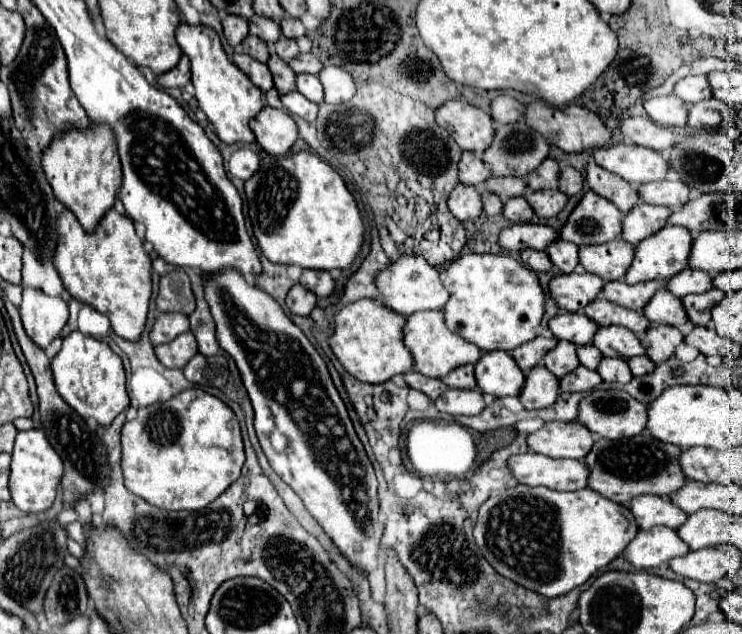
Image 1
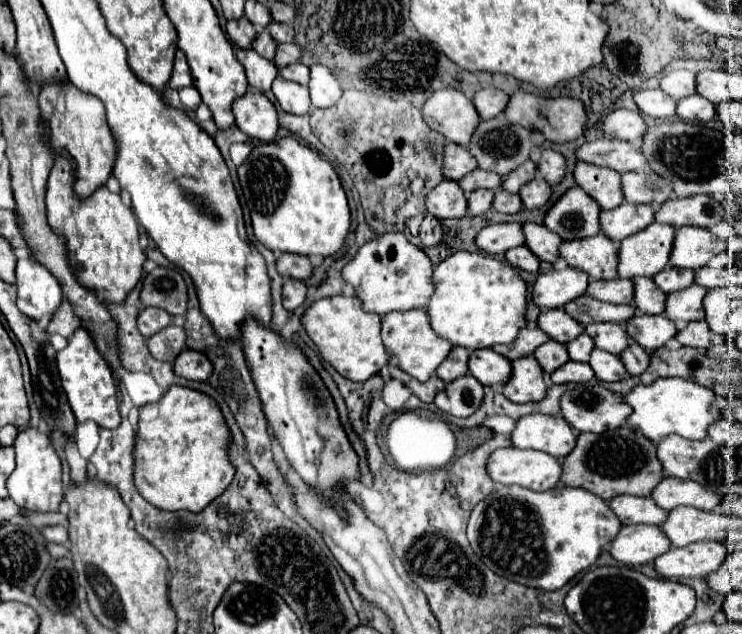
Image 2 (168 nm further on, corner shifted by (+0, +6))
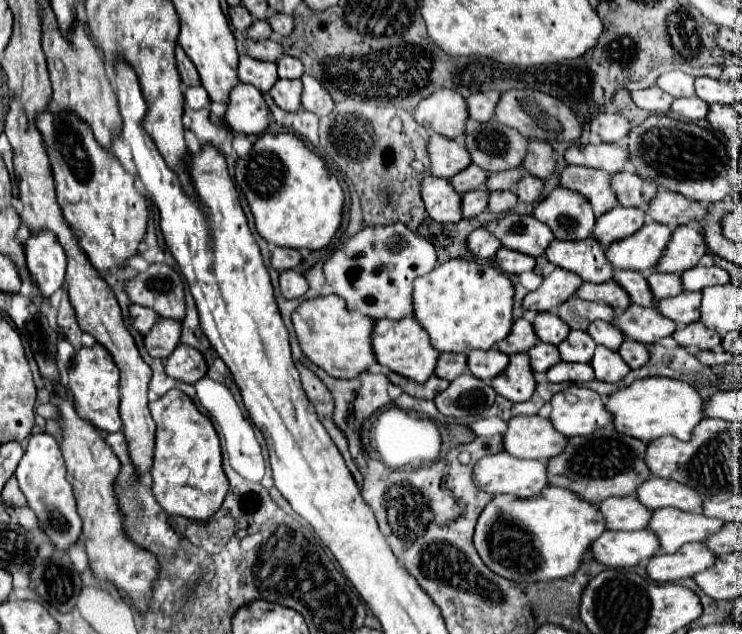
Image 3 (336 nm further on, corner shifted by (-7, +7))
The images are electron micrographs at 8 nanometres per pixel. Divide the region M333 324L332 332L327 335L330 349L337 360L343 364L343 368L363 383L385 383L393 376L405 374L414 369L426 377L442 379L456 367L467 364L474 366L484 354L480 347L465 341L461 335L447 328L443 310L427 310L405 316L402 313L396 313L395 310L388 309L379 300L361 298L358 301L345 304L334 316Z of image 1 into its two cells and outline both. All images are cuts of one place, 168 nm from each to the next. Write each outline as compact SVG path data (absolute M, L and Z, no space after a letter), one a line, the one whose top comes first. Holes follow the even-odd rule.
M361 298L345 304L333 319L334 328L327 335L328 345L343 368L363 383L385 383L391 377L414 370L413 356L404 343L407 316L388 309L383 302Z
M427 310L407 316L403 336L405 346L413 356L415 370L426 377L442 379L456 367L467 364L474 366L484 354L480 347L465 341L461 335L447 328L443 310Z

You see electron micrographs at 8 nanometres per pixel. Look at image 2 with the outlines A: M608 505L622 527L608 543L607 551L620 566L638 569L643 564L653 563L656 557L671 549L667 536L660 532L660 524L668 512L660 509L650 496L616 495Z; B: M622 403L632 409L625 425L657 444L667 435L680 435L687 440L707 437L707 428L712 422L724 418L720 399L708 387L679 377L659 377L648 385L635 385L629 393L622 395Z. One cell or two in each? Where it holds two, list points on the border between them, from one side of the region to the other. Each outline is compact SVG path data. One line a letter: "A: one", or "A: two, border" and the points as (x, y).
A: two, border (622, 526), (638, 523), (656, 524), (659, 526)
B: one

